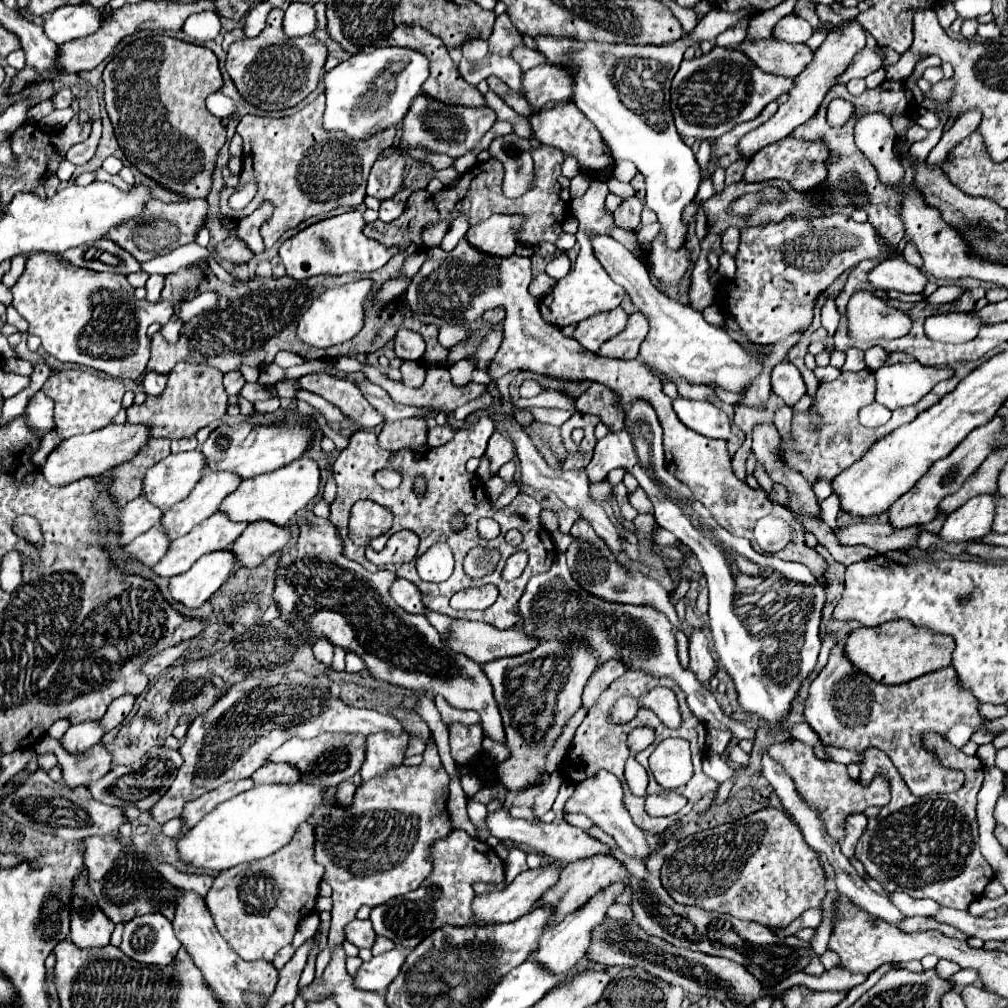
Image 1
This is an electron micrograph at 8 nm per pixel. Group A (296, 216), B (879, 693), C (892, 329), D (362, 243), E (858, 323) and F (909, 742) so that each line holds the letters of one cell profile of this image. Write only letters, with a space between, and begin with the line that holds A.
A
B F
C E
D

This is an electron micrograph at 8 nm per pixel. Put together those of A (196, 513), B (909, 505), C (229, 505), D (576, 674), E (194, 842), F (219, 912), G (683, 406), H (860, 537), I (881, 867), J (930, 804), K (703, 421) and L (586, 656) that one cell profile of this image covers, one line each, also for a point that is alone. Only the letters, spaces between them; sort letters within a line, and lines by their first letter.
A
B
C
D L
E
F
G K
H
I J

